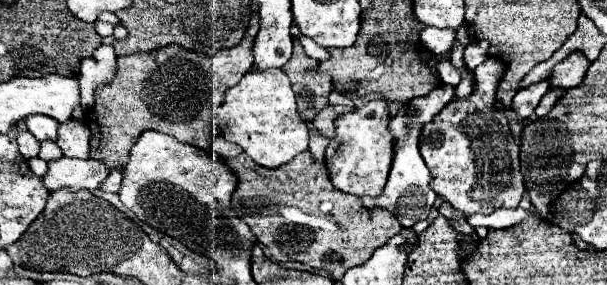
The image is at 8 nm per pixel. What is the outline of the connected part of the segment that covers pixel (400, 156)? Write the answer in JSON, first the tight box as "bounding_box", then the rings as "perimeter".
{"bounding_box":[374,83,456,227],"perimeter":[[[442,83],[440,87],[434,87],[430,91],[430,95],[420,97],[420,99],[410,99],[396,113],[396,117],[390,119],[388,127],[394,135],[394,159],[392,159],[388,183],[386,183],[382,195],[374,199],[374,207],[382,207],[382,209],[388,209],[390,213],[394,213],[402,227],[412,227],[416,221],[426,219],[430,209],[432,209],[432,203],[436,199],[436,193],[430,187],[432,175],[430,175],[430,171],[428,171],[428,167],[418,151],[418,137],[420,137],[424,123],[430,123],[430,119],[436,117],[446,107],[446,103],[450,103],[454,99],[454,95],[456,95],[456,89]]]}

